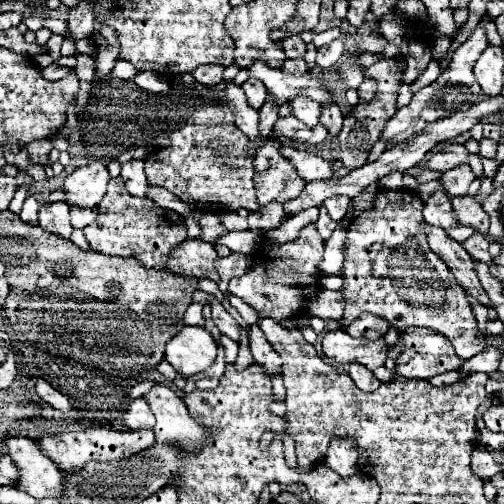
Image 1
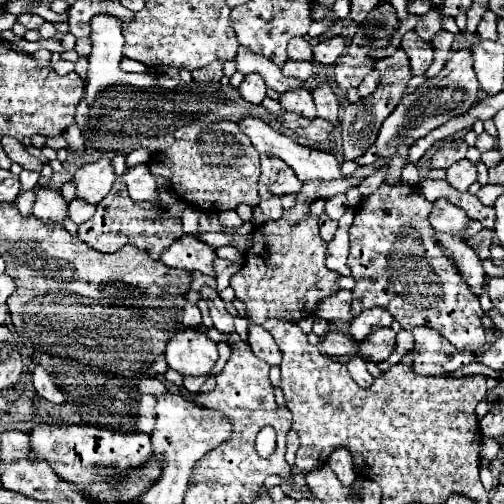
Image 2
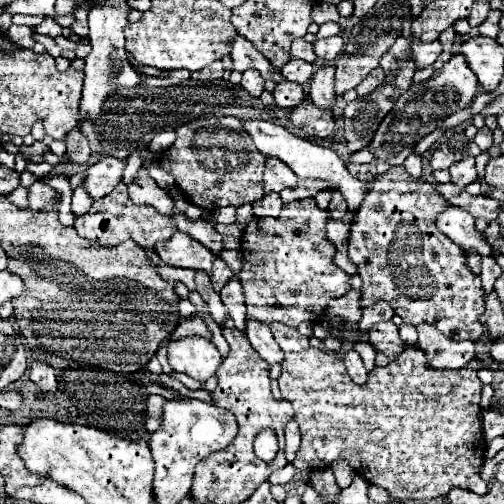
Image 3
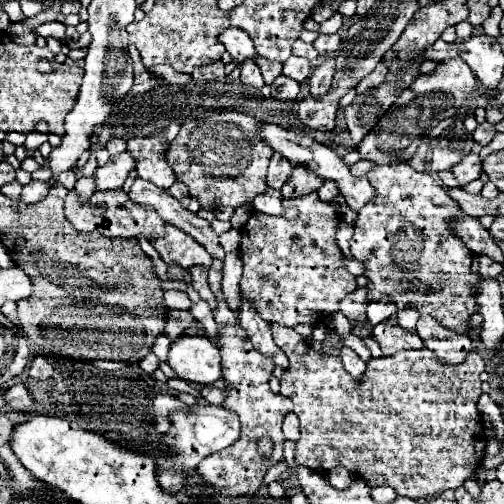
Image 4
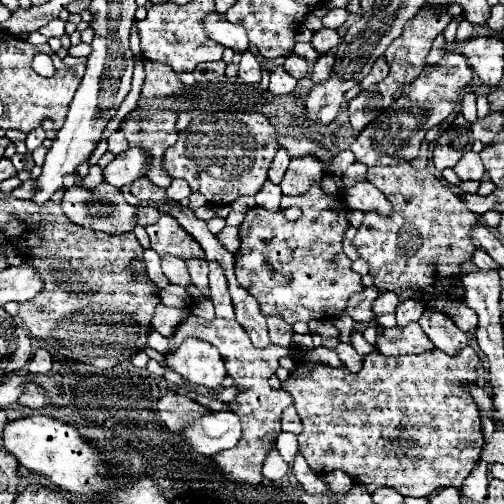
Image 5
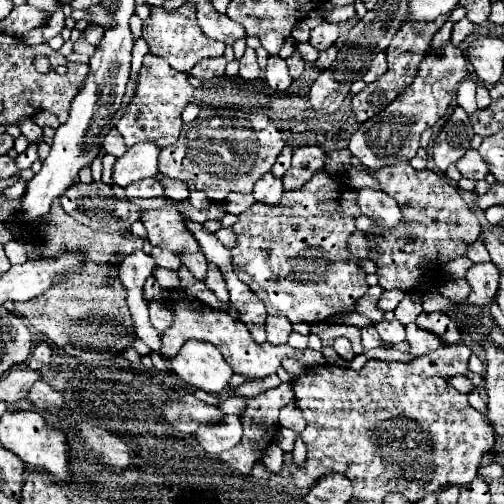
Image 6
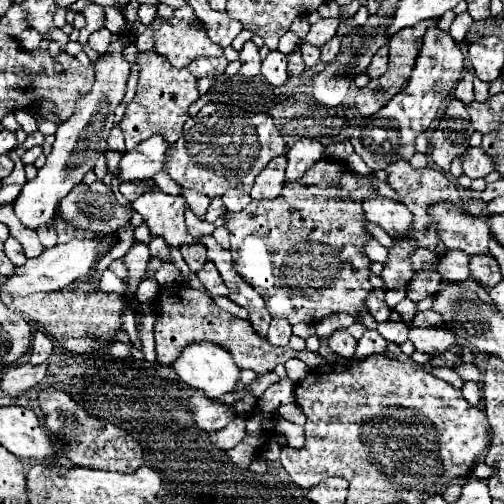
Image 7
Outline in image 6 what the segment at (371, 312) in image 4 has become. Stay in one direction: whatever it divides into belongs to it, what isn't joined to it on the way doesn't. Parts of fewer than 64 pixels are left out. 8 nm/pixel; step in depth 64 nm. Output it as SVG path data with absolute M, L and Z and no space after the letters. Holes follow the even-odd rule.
M386 290L386 292L380 296L380 300L378 300L380 310L384 310L384 312L396 310L396 306L398 306L398 302L400 302L402 298L404 298L404 292L398 292L398 290Z

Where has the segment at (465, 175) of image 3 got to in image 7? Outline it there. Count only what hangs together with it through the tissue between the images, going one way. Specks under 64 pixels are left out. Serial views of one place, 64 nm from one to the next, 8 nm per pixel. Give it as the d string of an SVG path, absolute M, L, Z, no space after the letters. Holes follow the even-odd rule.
M468 148L466 156L462 156L462 168L468 178L486 178L494 170L492 158L480 148Z

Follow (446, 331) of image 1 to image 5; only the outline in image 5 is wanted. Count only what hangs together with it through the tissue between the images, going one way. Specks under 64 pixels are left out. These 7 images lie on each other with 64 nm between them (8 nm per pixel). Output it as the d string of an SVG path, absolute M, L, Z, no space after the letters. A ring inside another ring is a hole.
M410 162L368 168L366 178L392 204L390 216L366 212L352 238L352 246L370 266L378 294L394 292L400 302L436 302L440 298L464 304L462 296L452 290L462 285L461 278L466 274L460 266L472 260L474 246L468 234L476 226L478 216L468 212L464 202L442 180L428 170L412 168Z

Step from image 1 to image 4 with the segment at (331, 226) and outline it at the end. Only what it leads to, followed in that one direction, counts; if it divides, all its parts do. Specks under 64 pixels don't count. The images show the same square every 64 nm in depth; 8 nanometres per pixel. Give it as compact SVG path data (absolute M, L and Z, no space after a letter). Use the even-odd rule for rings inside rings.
M340 222L340 224L338 224L338 230L336 230L336 244L340 246L342 254L346 254L347 258L352 259L350 238L352 238L352 226L346 224L346 222Z

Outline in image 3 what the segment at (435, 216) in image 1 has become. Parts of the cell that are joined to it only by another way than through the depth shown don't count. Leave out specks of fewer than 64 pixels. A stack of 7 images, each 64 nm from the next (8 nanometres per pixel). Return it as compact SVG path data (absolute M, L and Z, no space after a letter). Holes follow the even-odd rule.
M446 208L440 216L436 216L436 228L462 248L476 250L480 256L492 256L490 244L474 228L474 216L462 208Z

